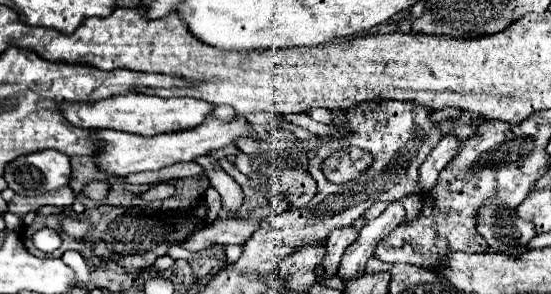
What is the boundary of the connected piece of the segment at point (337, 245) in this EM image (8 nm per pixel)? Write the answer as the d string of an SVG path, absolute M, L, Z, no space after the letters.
M351 226L347 228L339 228L339 230L333 230L327 238L327 244L325 244L325 256L323 256L323 278L331 278L337 274L337 268L339 268L339 260L345 252L345 248L349 244L353 244L357 240L359 234L355 234L355 230L351 230Z

